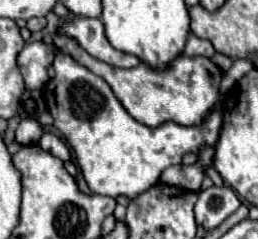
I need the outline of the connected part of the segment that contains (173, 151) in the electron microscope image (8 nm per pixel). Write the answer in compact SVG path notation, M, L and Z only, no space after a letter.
M57 51L53 69L55 77L45 87L47 109L55 119L53 125L75 151L83 179L97 195L125 195L129 199L137 199L159 181L163 169L181 165L185 153L199 153L205 147L213 147L219 139L223 121L221 111L213 111L201 125L195 127L181 127L169 121L151 129L135 121L125 111L103 77L77 63L71 55Z

